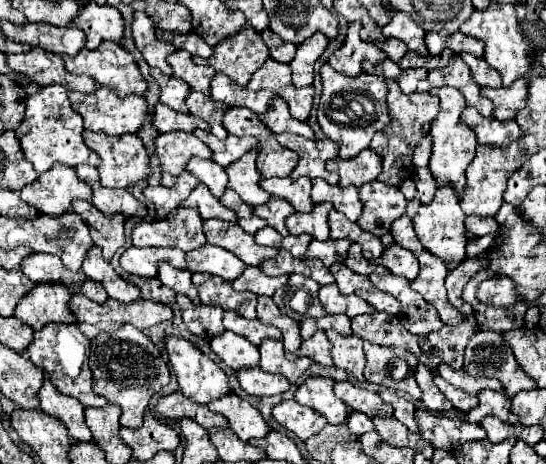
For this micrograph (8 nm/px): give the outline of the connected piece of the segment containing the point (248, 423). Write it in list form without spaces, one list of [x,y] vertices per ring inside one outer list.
[[[227,394],[223,396],[223,400],[213,400],[207,406],[211,412],[223,414],[229,420],[229,428],[243,442],[249,442],[253,438],[263,438],[269,434],[269,426],[263,420],[261,412],[235,394]]]

